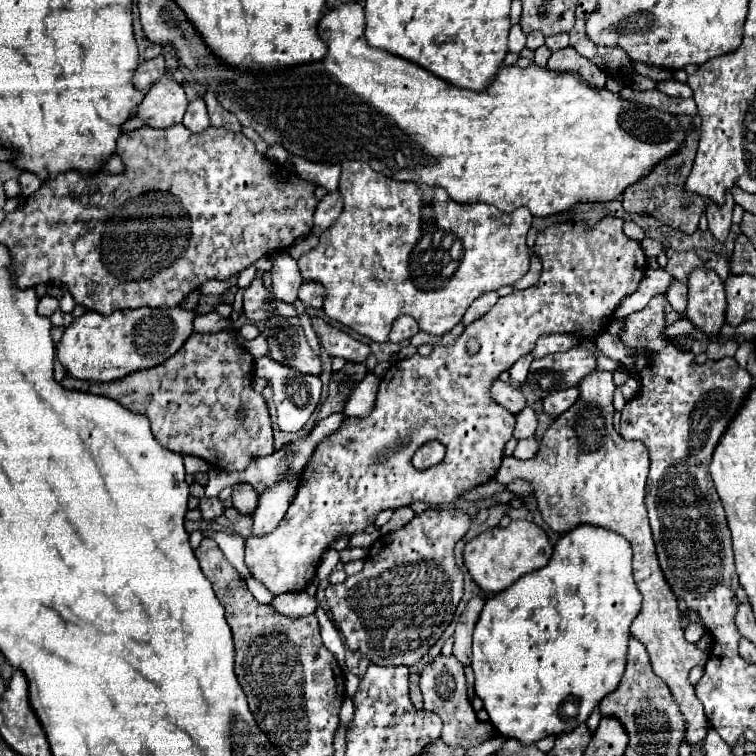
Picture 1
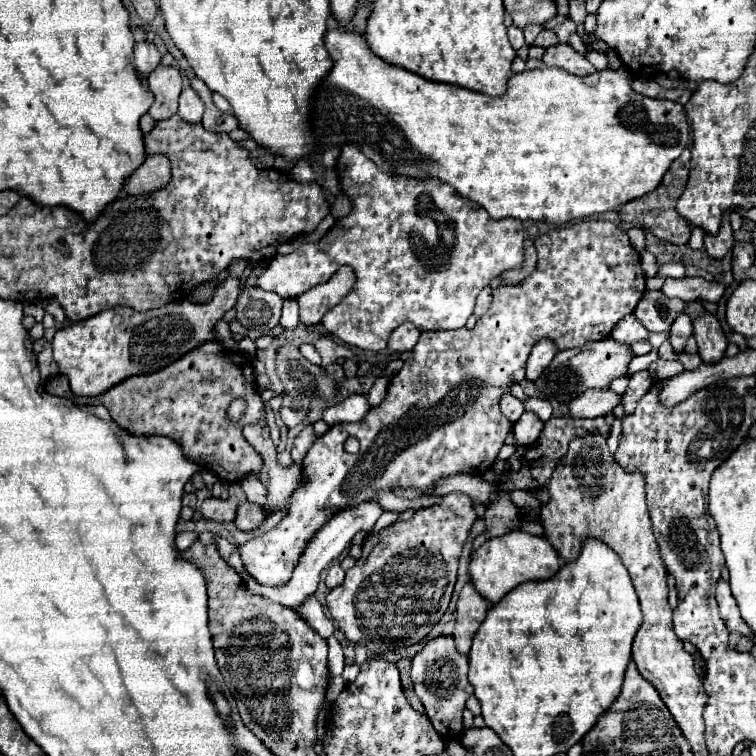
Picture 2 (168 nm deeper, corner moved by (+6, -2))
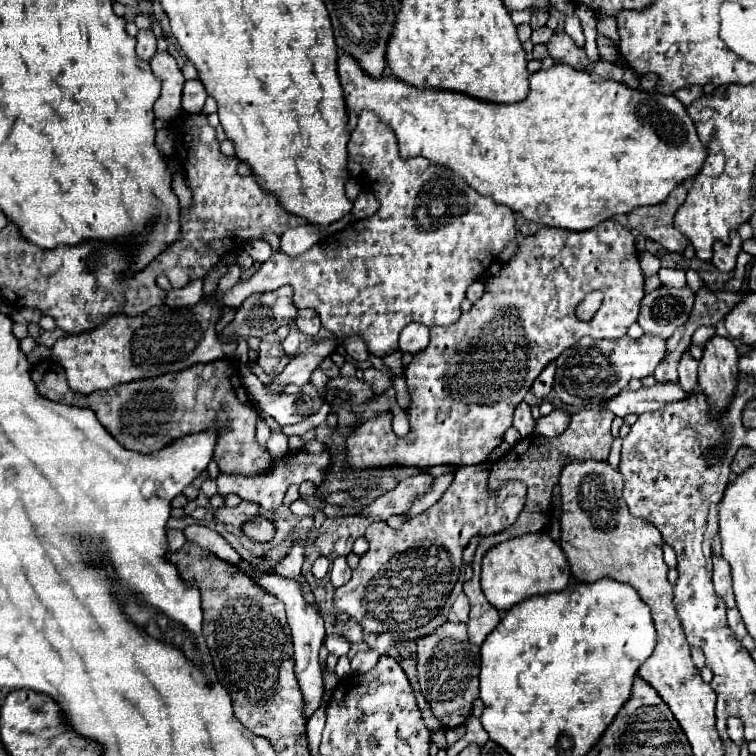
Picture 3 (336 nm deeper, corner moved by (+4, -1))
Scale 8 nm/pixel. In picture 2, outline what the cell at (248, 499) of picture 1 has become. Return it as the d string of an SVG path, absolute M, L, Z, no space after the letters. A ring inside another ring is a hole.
M246 500L246 502L242 502L242 504L238 506L238 510L236 510L236 518L234 518L234 524L236 524L236 528L248 532L248 530L256 530L256 528L262 524L264 518L266 518L264 508Z

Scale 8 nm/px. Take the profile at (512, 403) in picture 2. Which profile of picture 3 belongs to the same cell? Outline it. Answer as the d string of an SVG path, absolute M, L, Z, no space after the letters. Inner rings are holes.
M524 401L514 411L514 427L518 429L518 433L522 437L526 437L534 431L534 419L532 419L532 413L530 413L530 405L524 403Z

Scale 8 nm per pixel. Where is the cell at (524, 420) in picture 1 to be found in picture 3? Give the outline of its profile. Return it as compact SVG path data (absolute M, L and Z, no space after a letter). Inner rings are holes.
M556 409L550 415L540 417L540 421L536 423L534 433L544 435L544 437L558 437L558 435L562 435L566 431L566 427L570 423L570 417L572 417L570 413Z

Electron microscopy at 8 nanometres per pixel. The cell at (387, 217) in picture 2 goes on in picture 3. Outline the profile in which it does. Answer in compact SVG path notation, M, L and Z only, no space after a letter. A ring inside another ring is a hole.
M362 111L358 125L352 131L348 141L348 169L352 179L376 193L380 201L378 213L356 221L348 231L344 229L330 235L298 257L272 253L272 257L262 263L262 267L248 281L236 283L232 289L222 293L218 301L226 307L238 309L252 293L292 285L294 303L298 309L314 309L330 333L340 339L360 335L370 353L384 357L398 349L398 335L412 321L426 327L452 325L458 321L460 303L466 299L466 287L486 271L506 243L514 241L516 221L510 207L494 203L492 197L482 197L460 175L434 175L438 171L450 171L448 167L434 165L424 157L402 159L394 131L372 111Z

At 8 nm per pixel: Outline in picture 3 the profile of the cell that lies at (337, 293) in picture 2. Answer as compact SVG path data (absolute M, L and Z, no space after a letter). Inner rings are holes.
M310 309L298 311L296 325L298 325L298 329L300 329L304 335L308 335L308 337L316 337L318 331L320 331L320 319L318 319L318 315L314 315L314 311L310 311Z

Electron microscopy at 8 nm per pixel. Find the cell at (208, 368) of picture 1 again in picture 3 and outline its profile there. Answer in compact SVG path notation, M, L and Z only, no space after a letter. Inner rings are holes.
M48 359L34 365L32 381L38 387L38 393L50 401L64 401L66 405L92 409L98 421L124 449L132 449L138 453L154 453L188 433L198 433L202 429L214 427L214 413L224 409L230 415L230 429L224 431L222 439L218 439L214 451L214 459L220 471L250 477L266 473L270 469L272 457L266 447L256 441L258 411L246 397L238 367L232 361L218 359L214 363L188 367L186 371L174 375L122 383L110 389L94 391L90 395L82 395L72 393L62 365Z

